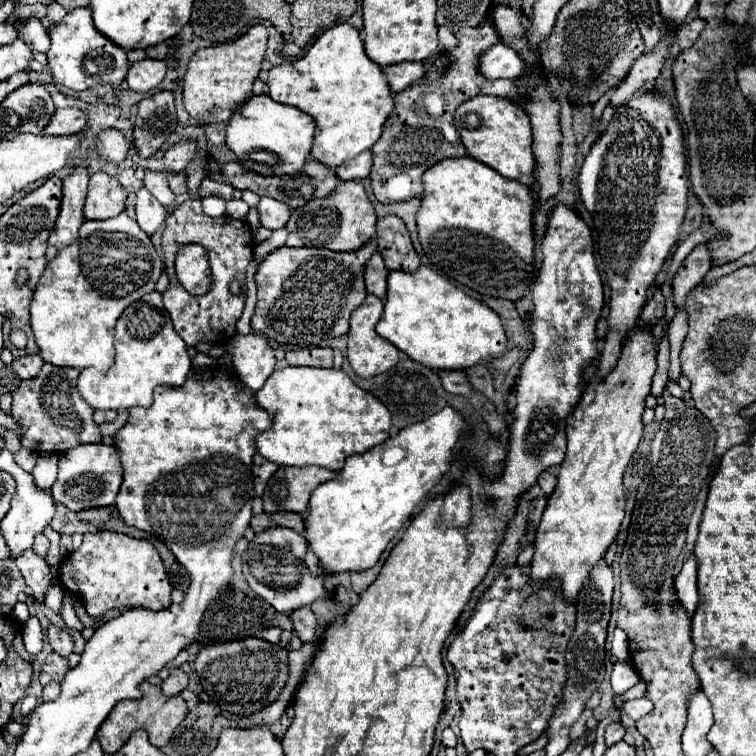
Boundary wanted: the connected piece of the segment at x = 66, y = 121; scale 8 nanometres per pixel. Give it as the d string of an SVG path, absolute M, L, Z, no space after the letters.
M57 109L43 133L53 135L53 137L75 135L75 133L83 131L85 123L87 123L87 117L83 111L79 111L79 109Z

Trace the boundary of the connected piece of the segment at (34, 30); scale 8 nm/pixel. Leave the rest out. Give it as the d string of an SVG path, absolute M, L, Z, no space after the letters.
M27 17L27 19L19 19L21 21L21 29L19 29L19 37L27 43L33 45L35 51L45 53L49 49L49 35L45 31L45 27L41 25L39 19L35 17Z

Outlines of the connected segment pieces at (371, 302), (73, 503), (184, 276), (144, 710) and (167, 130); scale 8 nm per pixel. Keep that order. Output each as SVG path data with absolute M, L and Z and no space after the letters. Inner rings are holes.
M367 295L365 301L363 301L363 305L359 309L355 309L355 313L351 315L347 357L349 357L349 363L351 363L353 371L359 377L381 375L381 373L385 373L387 369L391 369L399 361L399 349L395 345L391 345L389 341L383 341L383 337L379 337L375 333L375 325L379 321L381 313L383 313L383 301L377 299L377 297L373 297L373 295Z
M79 445L63 455L59 455L59 473L57 481L51 487L51 495L55 501L63 503L71 511L91 509L91 507L105 507L113 505L119 493L123 479L123 469L119 461L119 453L113 445Z
M183 245L175 261L177 277L191 295L207 293L211 287L211 267L207 251L201 245Z
M143 681L141 691L145 691L145 695L141 699L129 699L129 701L119 701L119 705L115 705L115 709L109 713L109 717L103 721L103 725L97 731L97 741L101 745L101 749L109 755L113 755L129 737L131 733L139 727L145 729L149 733L151 745L155 747L163 747L169 743L173 731L179 727L179 723L185 719L187 715L187 705L185 701L175 695L175 697L165 697L161 693L161 689L157 685L151 685L147 681ZM139 719L139 725L137 725Z
M161 91L155 93L153 97L147 97L139 103L139 113L135 119L135 129L133 129L133 137L135 137L135 147L139 151L141 159L149 159L153 157L169 139L171 133L175 133L175 125L179 123L177 113L175 113L175 101L173 101L173 93L171 91Z

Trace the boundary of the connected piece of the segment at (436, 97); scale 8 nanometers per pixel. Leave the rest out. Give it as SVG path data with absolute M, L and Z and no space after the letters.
M485 21L479 27L465 27L455 35L459 39L459 45L449 53L451 65L443 73L443 77L439 77L439 81L433 83L415 81L405 91L393 97L395 109L387 117L379 141L371 147L373 167L369 179L379 203L397 203L407 201L411 197L421 197L423 195L421 175L431 165L445 157L465 155L465 147L453 125L453 113L463 101L475 95L499 95L509 101L519 101L519 97L523 95L519 79L489 81L477 69L479 55L487 51L491 45L499 43L499 35L495 33L491 21Z

